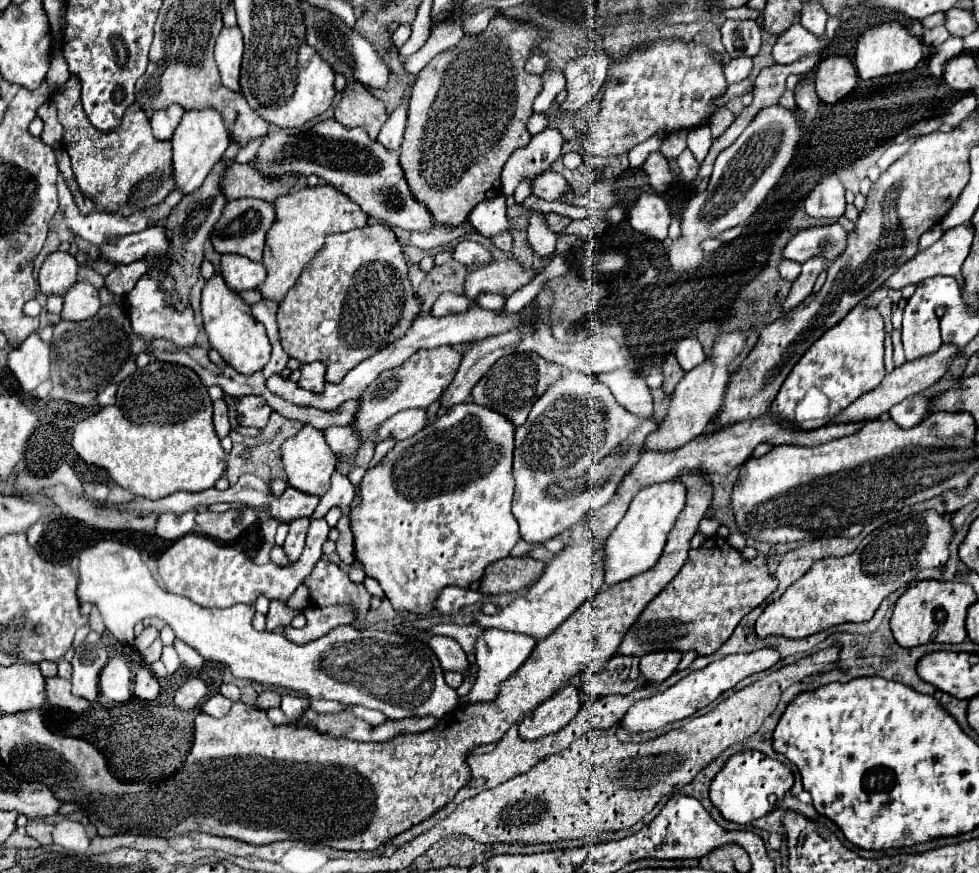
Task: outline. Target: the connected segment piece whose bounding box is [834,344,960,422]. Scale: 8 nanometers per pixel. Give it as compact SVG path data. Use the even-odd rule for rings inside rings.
M942 344L934 354L928 354L926 358L918 358L912 362L904 362L904 366L896 368L894 372L886 374L884 380L870 390L868 394L864 394L862 398L858 398L854 404L850 404L844 412L840 412L834 420L836 422L856 422L856 420L876 420L882 412L890 410L890 406L894 406L896 402L902 402L908 396L914 396L926 388L930 388L934 382L938 382L950 368L954 356L960 352L960 348L956 344Z

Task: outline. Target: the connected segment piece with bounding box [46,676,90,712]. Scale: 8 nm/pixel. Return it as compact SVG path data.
M46 678L46 702L50 706L62 706L70 712L84 712L90 702L70 692L70 682L64 678Z

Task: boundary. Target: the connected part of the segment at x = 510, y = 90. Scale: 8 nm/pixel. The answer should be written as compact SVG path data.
M492 18L488 28L478 36L464 36L452 50L434 56L418 74L408 102L408 120L404 142L400 148L400 166L410 192L418 202L430 208L436 224L462 224L474 206L482 200L502 194L502 166L518 148L528 146L530 132L526 128L532 116L534 98L542 92L542 78L528 74L524 64L544 32L530 24L510 18Z

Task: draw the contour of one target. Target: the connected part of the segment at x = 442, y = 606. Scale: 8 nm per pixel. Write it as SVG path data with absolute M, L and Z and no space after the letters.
M444 588L438 596L436 602L436 610L440 610L442 614L454 614L458 612L462 606L466 604L476 604L478 600L482 600L484 594L480 590L472 590L472 588Z

